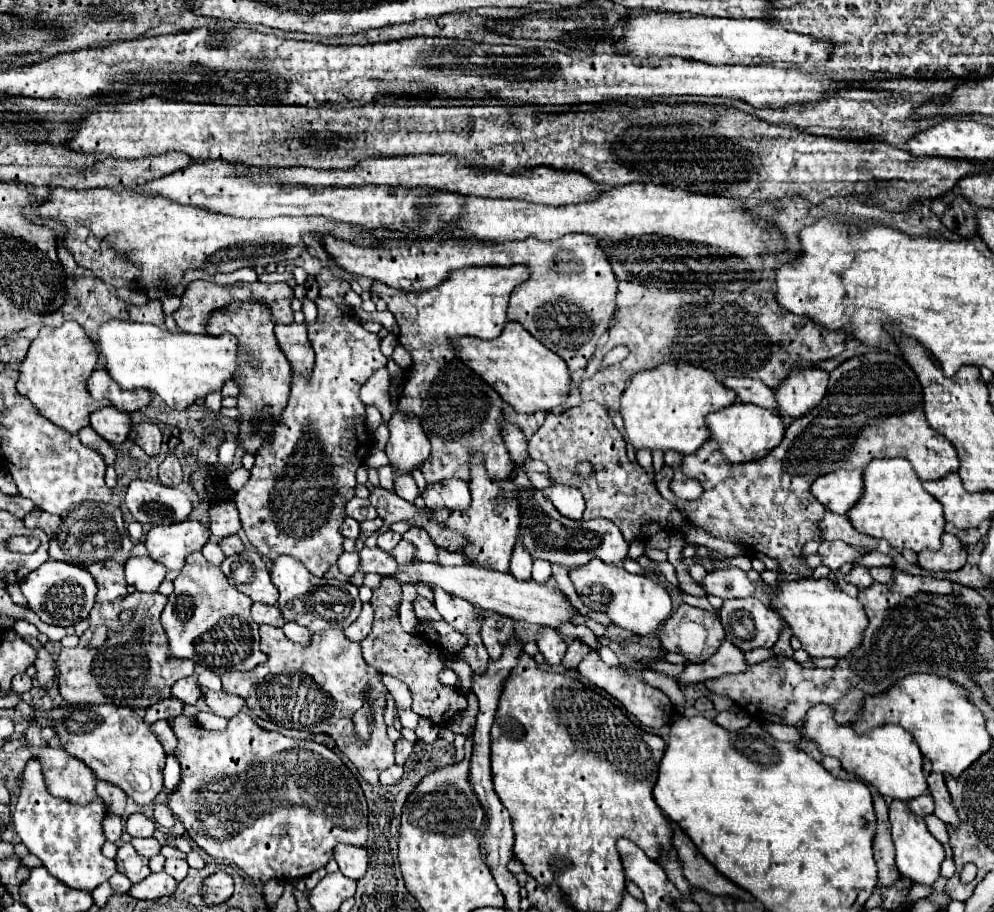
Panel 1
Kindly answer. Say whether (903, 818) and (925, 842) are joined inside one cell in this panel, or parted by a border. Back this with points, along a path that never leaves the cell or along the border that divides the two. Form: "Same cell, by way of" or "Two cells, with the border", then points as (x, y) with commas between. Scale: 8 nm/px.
Same cell, by way of (916, 842)

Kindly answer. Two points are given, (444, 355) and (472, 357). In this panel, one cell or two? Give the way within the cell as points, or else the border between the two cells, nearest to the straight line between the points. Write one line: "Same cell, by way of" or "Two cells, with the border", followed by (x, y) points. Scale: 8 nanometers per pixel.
Two cells, with the border (504, 404), (502, 397), (456, 356), (455, 347), (452, 346), (451, 341), (464, 336), (489, 339), (500, 337), (504, 324), (507, 321)

